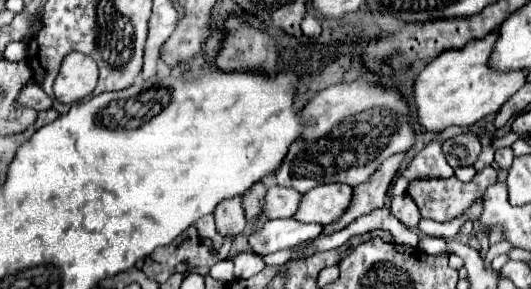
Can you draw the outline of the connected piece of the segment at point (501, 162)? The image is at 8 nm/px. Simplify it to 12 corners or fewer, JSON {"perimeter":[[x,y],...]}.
{"perimeter":[[512,148],[496,150],[496,164],[508,170],[514,160]]}

